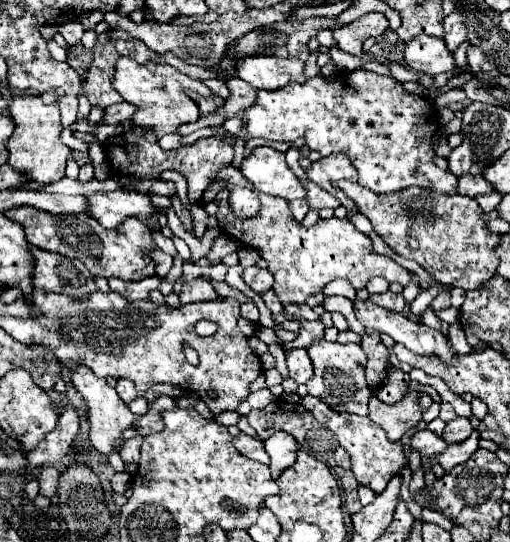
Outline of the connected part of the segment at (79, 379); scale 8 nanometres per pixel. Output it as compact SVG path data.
M80 366L80 368L72 370L70 380L76 386L76 390L82 392L82 396L84 396L84 400L88 404L88 420L90 420L90 436L92 436L90 440L92 440L92 446L98 448L98 452L104 454L104 456L110 456L114 450L120 452L120 448L124 444L122 432L126 428L130 428L138 420L138 416L134 412L130 412L126 402L122 402L122 398L118 398L118 392L114 388L110 388L104 378L98 378L88 366Z

